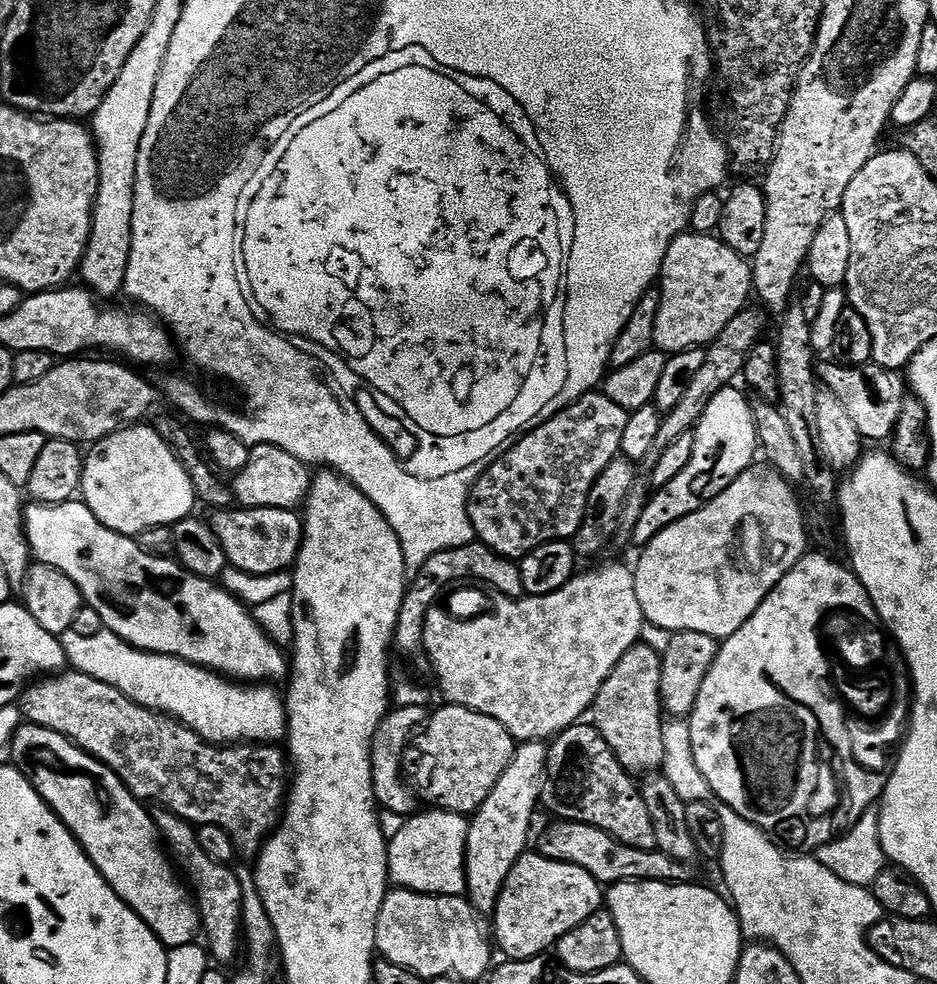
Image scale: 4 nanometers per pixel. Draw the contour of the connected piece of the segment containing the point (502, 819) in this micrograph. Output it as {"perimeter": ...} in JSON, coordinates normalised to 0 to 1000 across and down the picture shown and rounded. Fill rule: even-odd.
{"perimeter":[[[565,752],[552,759],[544,778],[531,791],[531,799],[523,803],[523,811],[505,825],[499,834],[497,852],[497,914],[513,932],[524,932],[536,909],[536,900],[553,872],[565,861],[564,849],[568,846],[568,828],[578,813],[581,787],[585,783],[586,757]]]}

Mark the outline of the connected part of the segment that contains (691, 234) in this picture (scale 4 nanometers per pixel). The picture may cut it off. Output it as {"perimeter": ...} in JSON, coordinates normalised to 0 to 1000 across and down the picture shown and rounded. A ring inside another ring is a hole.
{"perimeter":[[[734,234],[721,240],[715,254],[711,254],[702,296],[704,310],[698,327],[699,353],[710,360],[751,354],[764,346],[766,339],[775,335],[775,327],[793,317],[799,308],[805,297],[803,268],[779,254],[767,239]]]}

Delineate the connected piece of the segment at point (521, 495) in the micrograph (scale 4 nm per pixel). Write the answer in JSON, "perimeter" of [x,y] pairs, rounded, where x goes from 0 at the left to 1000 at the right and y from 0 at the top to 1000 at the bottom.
{"perimeter":[[[633,396],[604,413],[599,419],[591,421],[585,428],[578,429],[573,435],[566,436],[565,439],[551,448],[551,451],[542,459],[526,466],[518,480],[508,487],[508,492],[504,495],[503,502],[499,503],[499,521],[502,522],[502,530],[508,540],[508,549],[523,555],[523,559],[543,567],[558,567],[574,555],[586,553],[592,549],[609,550],[610,544],[617,539],[617,535],[621,535],[621,526],[625,522],[625,510],[634,490],[640,485],[642,478],[647,478],[647,474],[651,474],[651,470],[662,463],[664,440],[668,437],[671,422],[667,415],[660,413],[660,409],[654,409],[646,398]]]}

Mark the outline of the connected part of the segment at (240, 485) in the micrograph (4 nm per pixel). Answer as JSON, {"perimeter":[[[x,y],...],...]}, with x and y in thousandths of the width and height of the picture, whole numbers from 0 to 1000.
{"perimeter":[[[271,451],[268,452],[263,474],[258,474],[258,478],[247,485],[245,495],[251,511],[257,516],[316,518],[329,507],[333,485],[330,473],[314,465],[314,461],[291,451]]]}

